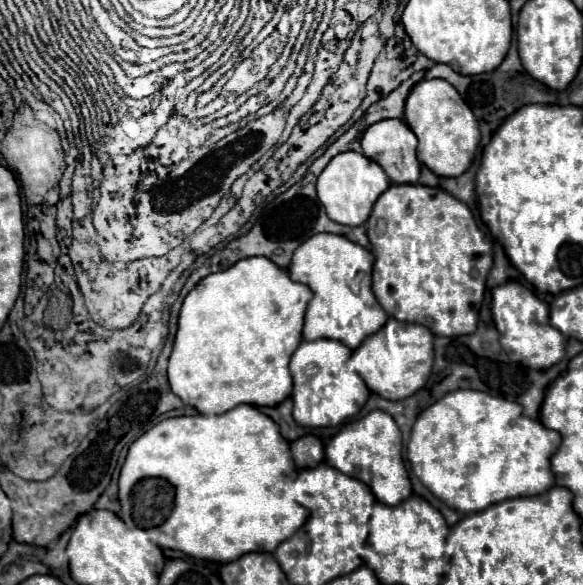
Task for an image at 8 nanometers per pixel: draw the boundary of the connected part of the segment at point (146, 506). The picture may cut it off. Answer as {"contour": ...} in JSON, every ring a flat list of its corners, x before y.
{"contour":[[238,405,236,409,230,409,228,413,222,413,222,415,170,417,170,419,164,419,158,425,154,425,144,435,140,435,128,449,126,461,124,461,122,471,120,471,120,481,118,481,120,519,126,525,136,525,136,527,148,531,150,541,156,543,158,547,182,551,182,553,186,553,188,557,194,557,194,559,204,559,204,561,214,561,214,563,228,563,228,561,236,561,244,553,252,553,252,551,274,553,276,545,280,541,286,541,288,537,292,537,292,533,296,533,296,529,300,529,304,525,304,521,308,519,308,515,310,515,310,511,298,501,296,479,298,479,300,471,304,471,304,469,295,467,294,461,290,457,290,447,284,441,284,437,280,435,280,427,270,417,266,417,264,413,260,413,252,405]]}

